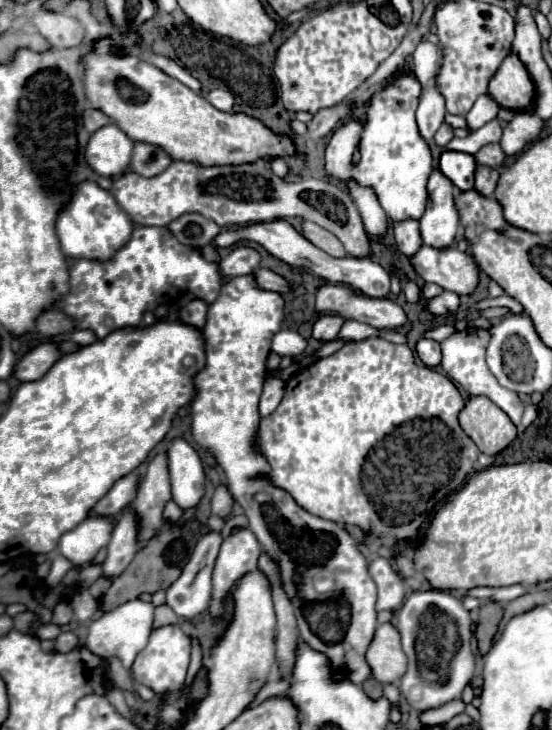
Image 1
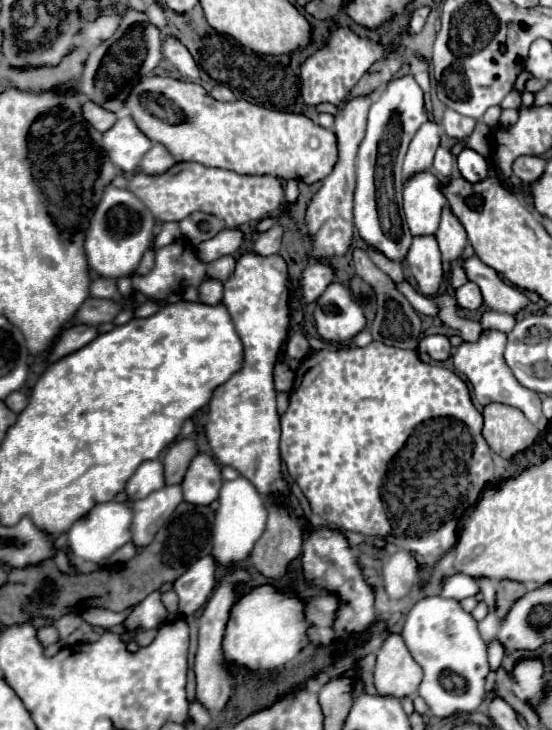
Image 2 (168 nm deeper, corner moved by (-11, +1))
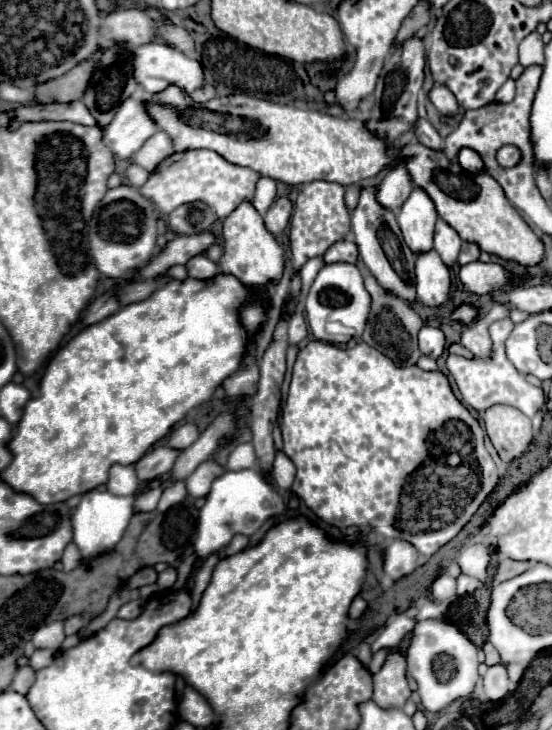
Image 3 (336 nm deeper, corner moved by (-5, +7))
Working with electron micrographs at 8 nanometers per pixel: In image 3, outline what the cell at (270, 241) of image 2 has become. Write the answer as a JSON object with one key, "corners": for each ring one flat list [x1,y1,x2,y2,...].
{"corners":[[282,196,270,206,268,214,264,216,264,224,272,234,280,234,286,228,290,214,292,214,292,202,288,196]]}

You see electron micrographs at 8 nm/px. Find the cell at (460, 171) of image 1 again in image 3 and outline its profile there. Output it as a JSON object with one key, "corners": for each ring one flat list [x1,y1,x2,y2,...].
{"corners":[[460,150,458,160,460,160,460,166,462,166,466,172,472,172,472,174,484,172,482,158,478,158,478,154,474,154,474,150]]}

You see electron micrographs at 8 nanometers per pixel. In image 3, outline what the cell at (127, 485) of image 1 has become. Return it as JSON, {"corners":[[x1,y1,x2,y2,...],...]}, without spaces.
{"corners":[[160,446,160,448,150,450,146,456,142,456,136,462,136,472,138,472,140,482,146,484,158,476,164,476,174,466,178,454,180,454,180,450,168,448,168,446]]}

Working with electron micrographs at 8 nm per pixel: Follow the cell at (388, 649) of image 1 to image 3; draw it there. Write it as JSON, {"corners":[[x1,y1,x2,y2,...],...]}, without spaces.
{"corners":[[400,650,388,654,386,664,374,674,374,696,372,700,380,708,402,708,410,698,412,690,406,680,406,658]]}

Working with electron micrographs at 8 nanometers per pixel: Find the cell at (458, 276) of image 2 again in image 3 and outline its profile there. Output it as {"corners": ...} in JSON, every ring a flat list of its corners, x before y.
{"corners":[[464,242,464,244,462,244,462,250,460,250,458,264,464,266,464,264,468,264,468,262,478,260,478,256,480,256,480,248,478,248,478,244,474,244,474,242]]}

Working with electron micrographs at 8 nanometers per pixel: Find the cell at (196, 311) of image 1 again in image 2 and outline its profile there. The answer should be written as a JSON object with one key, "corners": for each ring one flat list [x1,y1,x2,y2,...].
{"corners":[[206,280,200,288,200,302,208,306,216,306,222,302,222,282,218,280]]}

